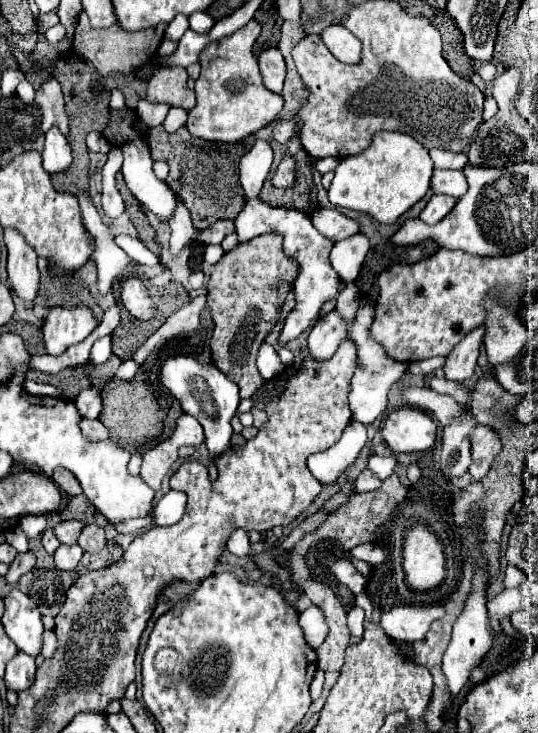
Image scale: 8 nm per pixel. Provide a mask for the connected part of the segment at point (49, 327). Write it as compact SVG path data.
M84 304L54 306L42 326L48 354L54 356L64 354L72 344L78 344L88 334L92 334L96 326L98 320L94 312Z

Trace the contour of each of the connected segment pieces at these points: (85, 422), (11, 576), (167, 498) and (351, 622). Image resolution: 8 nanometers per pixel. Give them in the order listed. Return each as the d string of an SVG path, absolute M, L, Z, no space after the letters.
M82 418L80 420L80 428L82 428L82 434L86 440L90 442L100 442L100 440L106 440L108 438L108 432L106 432L106 426L98 420L98 418Z
M32 552L18 554L18 556L14 558L14 562L10 564L8 574L4 576L4 578L6 578L6 582L8 582L8 584L16 584L16 582L20 580L20 576L22 576L22 574L26 574L26 572L30 572L30 570L32 570L34 562L36 562L36 558L34 558L34 554L32 554Z
M170 490L158 500L152 514L158 526L172 526L182 518L184 510L186 510L186 494L178 490Z
M354 606L350 612L348 612L348 628L350 628L350 634L352 636L362 636L364 632L364 610L360 606Z

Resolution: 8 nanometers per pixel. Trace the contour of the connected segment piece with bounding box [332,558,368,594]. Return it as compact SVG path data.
M340 558L340 560L336 560L334 566L332 566L332 572L336 574L338 582L346 584L354 594L360 594L360 592L364 590L366 582L368 582L368 580L366 580L366 578L352 566L352 562L350 562L348 558Z

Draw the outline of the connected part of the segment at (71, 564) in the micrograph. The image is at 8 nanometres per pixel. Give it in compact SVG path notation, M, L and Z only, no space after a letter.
M72 544L72 546L60 546L54 554L54 560L56 560L56 566L60 570L74 570L78 566L82 558L82 548L78 544Z

